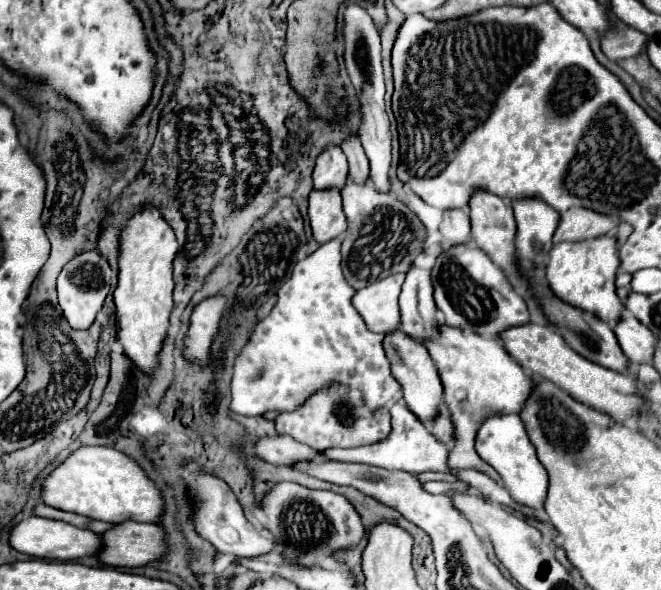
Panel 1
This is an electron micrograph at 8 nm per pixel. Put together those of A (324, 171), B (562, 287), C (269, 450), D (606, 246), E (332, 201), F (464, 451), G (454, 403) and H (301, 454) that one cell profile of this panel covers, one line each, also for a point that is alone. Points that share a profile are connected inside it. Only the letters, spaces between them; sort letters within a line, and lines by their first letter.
A
B D
C H
E
F G

